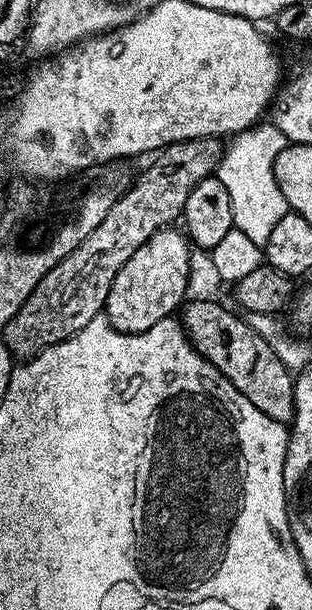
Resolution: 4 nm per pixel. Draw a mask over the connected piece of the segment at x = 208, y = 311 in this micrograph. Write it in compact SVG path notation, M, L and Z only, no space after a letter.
M188 300L182 306L181 324L191 346L203 356L257 411L269 415L269 419L290 423L295 420L295 377L285 363L277 357L269 343L249 325L234 308L226 309L218 300L199 302Z

